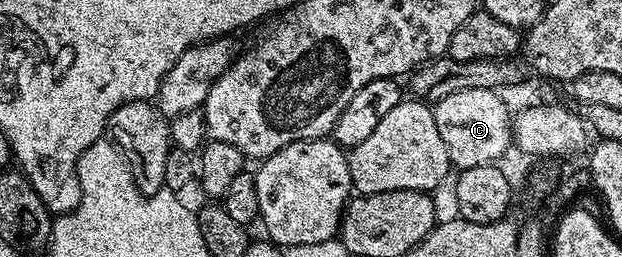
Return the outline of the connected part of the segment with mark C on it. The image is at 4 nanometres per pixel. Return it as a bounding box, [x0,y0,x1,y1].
[432,89,512,171]

